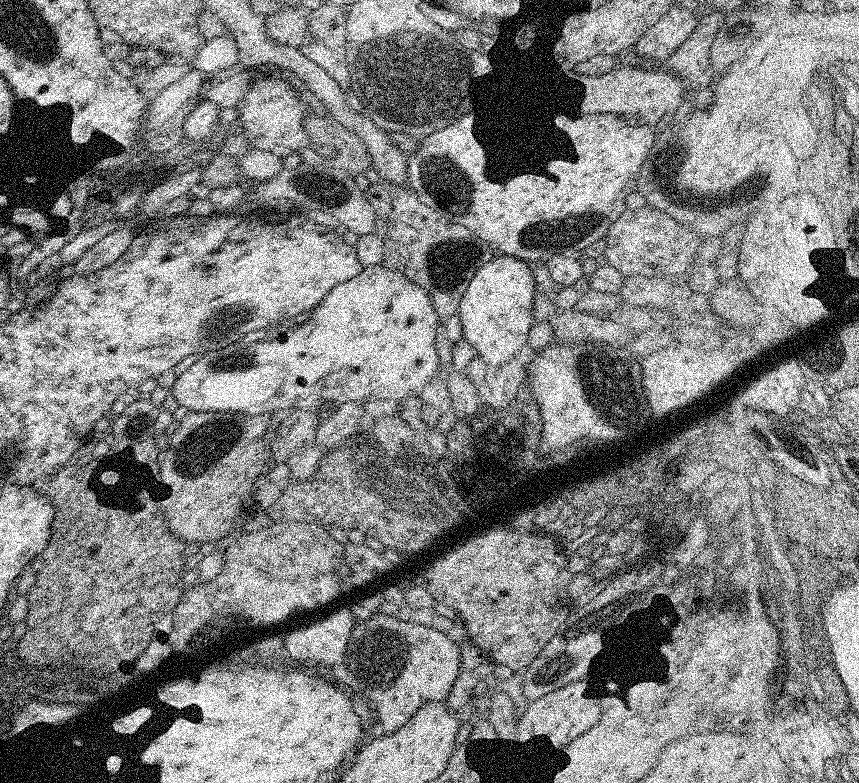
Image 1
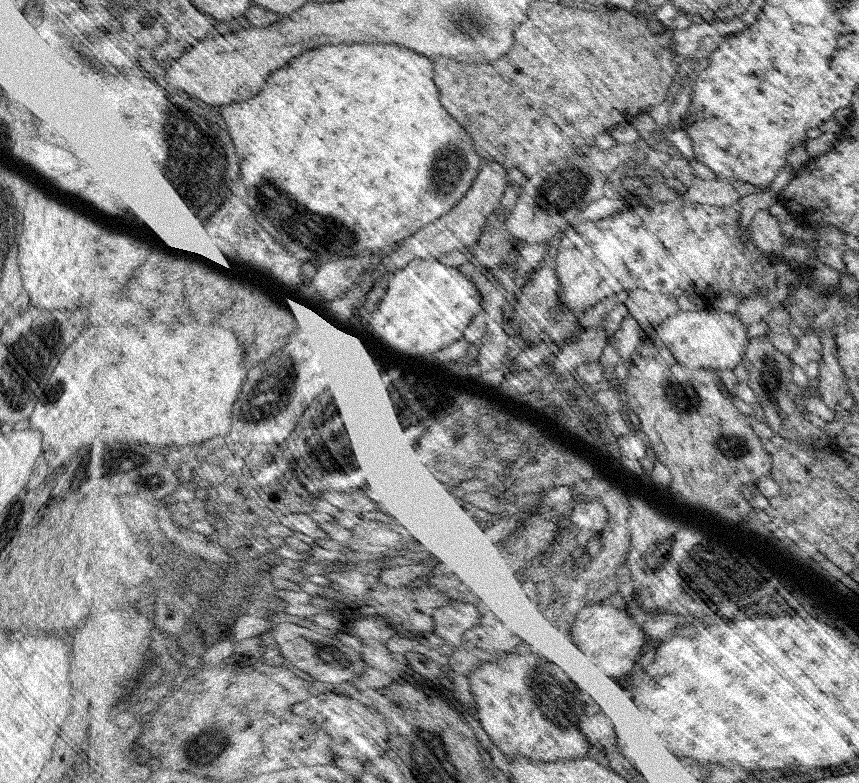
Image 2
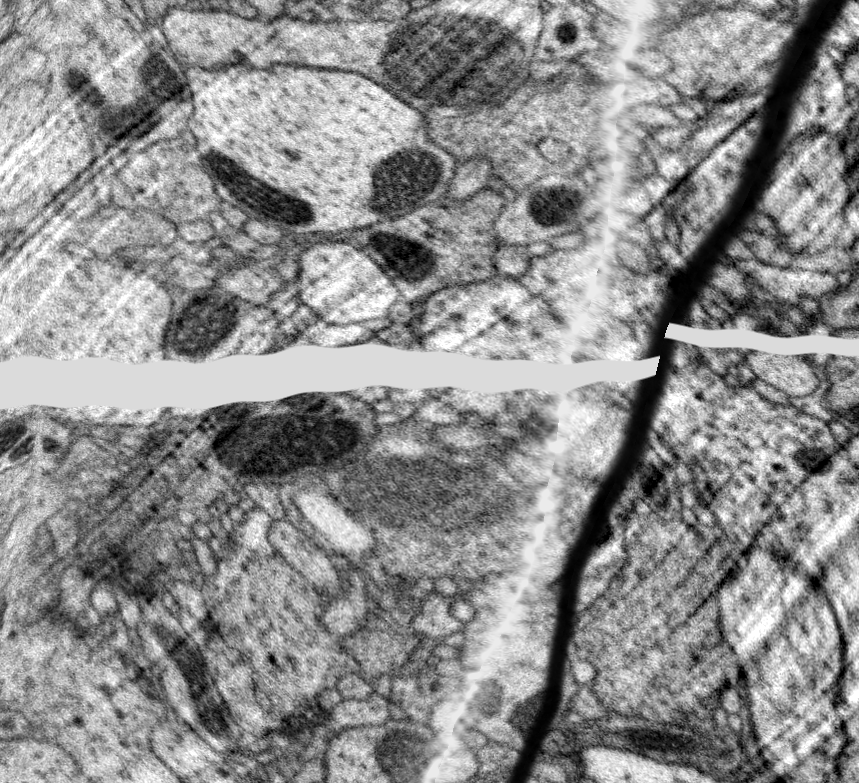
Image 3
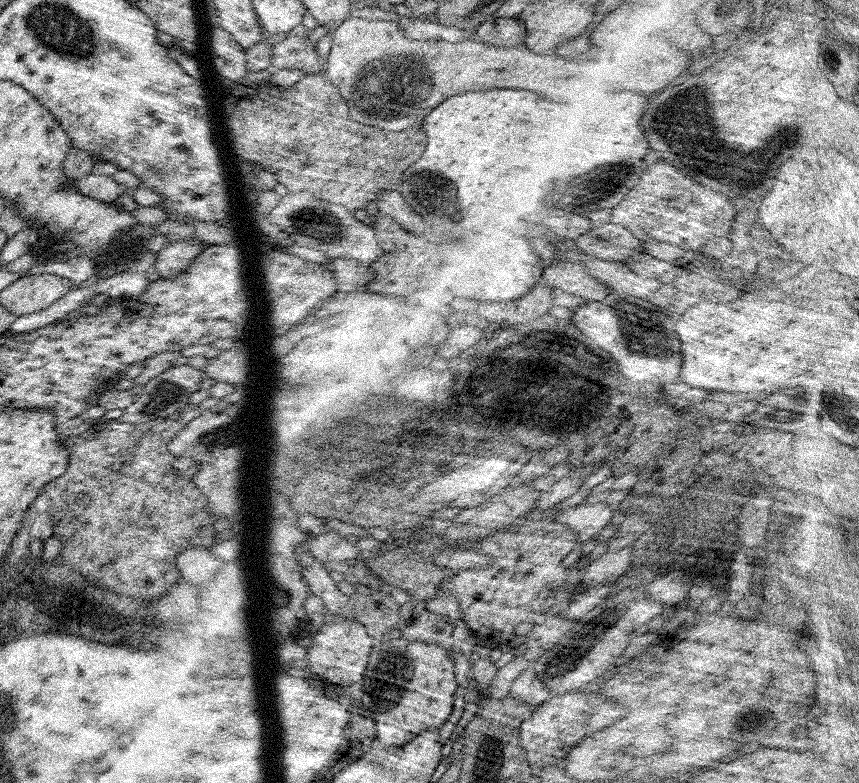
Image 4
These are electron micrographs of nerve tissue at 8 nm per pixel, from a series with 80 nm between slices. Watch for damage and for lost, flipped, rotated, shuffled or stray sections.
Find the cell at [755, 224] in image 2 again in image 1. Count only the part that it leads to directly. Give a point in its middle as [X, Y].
[107, 251]

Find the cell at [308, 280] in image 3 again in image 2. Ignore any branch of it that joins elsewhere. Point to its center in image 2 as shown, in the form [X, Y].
[422, 310]

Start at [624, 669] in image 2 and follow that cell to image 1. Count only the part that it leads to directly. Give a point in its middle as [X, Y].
[320, 635]

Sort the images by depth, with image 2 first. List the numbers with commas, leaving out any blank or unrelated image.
2, 4, 3, 1

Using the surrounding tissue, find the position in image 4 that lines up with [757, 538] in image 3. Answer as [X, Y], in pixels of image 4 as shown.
[49, 417]

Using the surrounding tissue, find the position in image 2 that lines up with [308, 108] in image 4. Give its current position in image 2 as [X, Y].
[558, 39]

